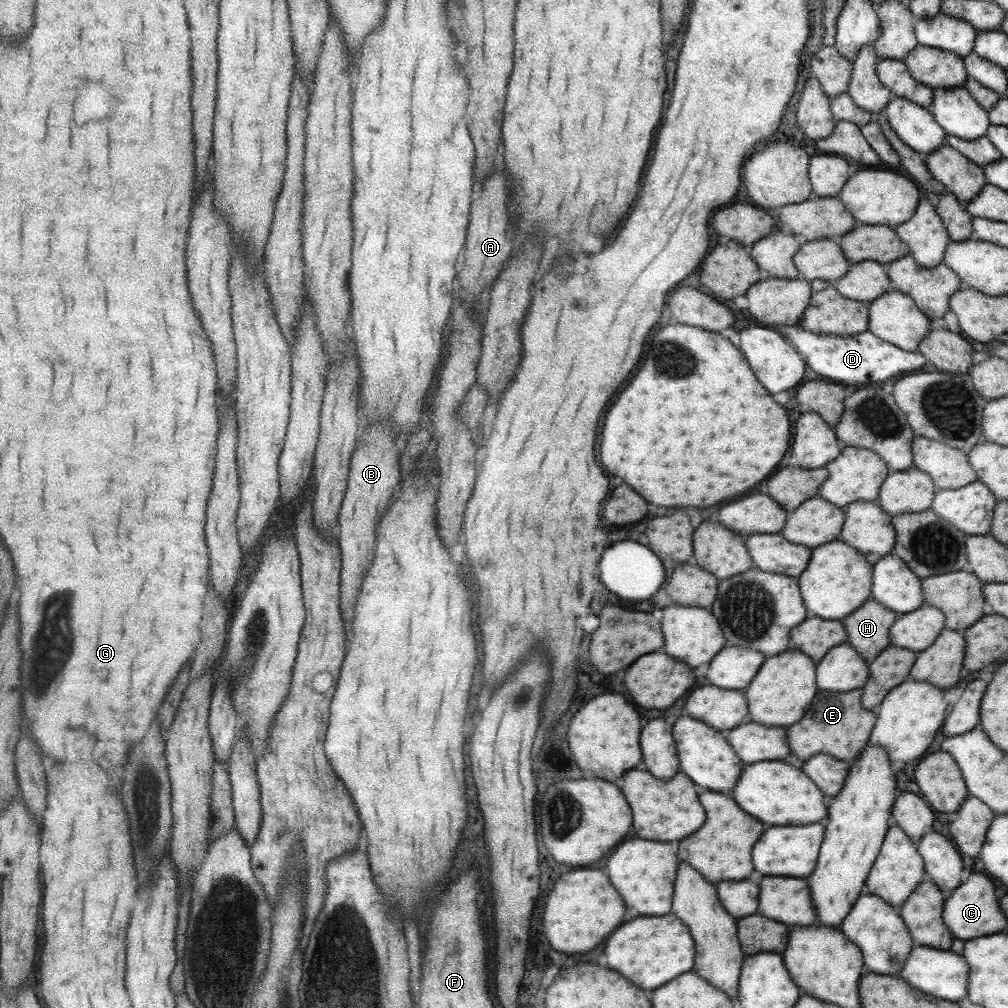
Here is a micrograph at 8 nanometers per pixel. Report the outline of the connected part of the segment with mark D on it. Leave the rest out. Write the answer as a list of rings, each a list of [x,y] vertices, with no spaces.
[[[800,324],[791,328],[789,326],[771,326],[771,328],[783,334],[813,372],[835,382],[845,382],[845,384],[883,382],[891,376],[921,368],[926,360],[918,350],[915,352],[901,350],[889,342],[876,338],[868,331],[851,336],[833,336],[833,334],[811,334]]]

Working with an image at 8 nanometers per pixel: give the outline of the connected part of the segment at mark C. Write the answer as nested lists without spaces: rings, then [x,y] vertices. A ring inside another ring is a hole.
[[[971,874],[959,888],[953,890],[943,904],[943,922],[949,932],[959,940],[971,940],[977,936],[999,932],[1007,926],[1003,912],[999,910],[999,902],[995,896],[995,886],[985,874]]]

